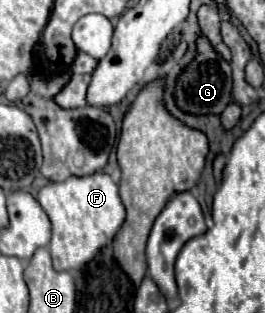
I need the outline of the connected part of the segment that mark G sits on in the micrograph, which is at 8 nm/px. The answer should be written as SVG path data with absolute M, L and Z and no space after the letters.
M201 33L195 43L195 57L177 77L175 83L175 103L183 113L189 115L221 115L223 109L231 103L231 91L233 91L233 75L231 75L231 63L223 59L213 43Z

